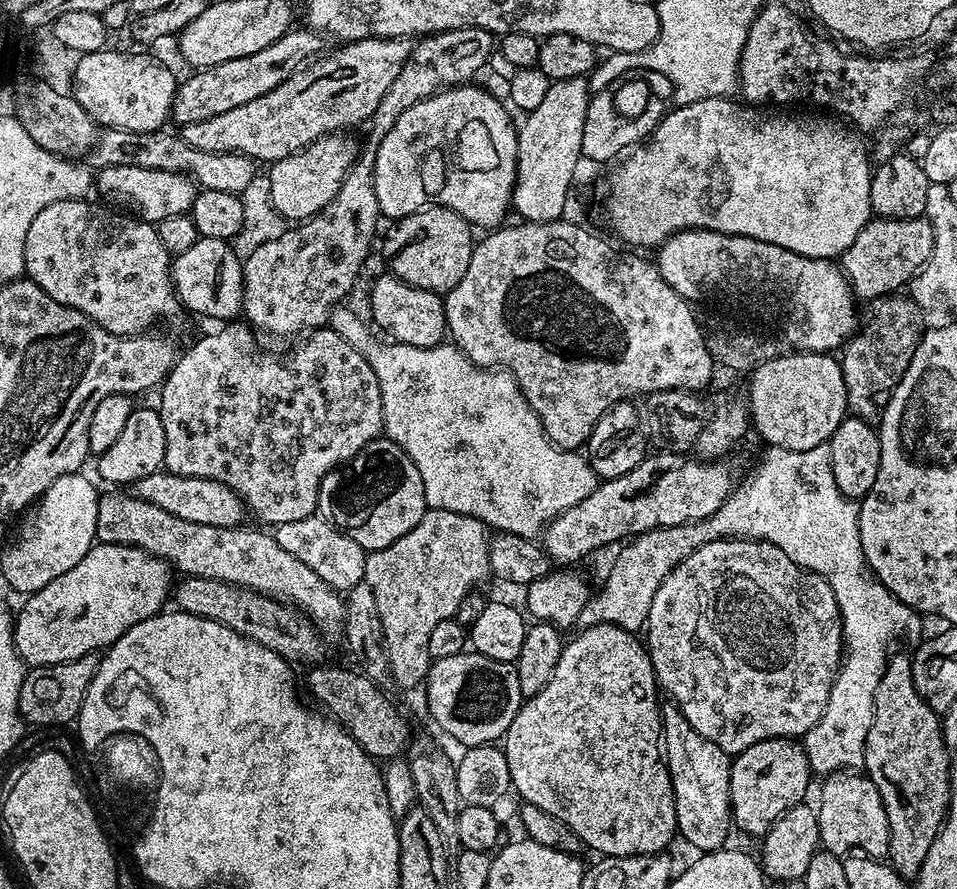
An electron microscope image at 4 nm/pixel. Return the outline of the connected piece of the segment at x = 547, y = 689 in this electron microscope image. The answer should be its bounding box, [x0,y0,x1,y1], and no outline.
[502,624,677,857]

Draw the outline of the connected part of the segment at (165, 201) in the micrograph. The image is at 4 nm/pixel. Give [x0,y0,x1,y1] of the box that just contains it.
[94,166,198,226]

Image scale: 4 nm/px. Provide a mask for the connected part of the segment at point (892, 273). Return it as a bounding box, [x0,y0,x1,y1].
[842,218,934,302]

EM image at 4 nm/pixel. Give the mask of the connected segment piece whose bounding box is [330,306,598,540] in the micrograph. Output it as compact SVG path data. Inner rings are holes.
M340 306L333 311L330 317L330 327L343 340L350 342L350 346L354 346L354 350L358 350L363 354L366 362L370 362L382 392L383 435L387 439L393 440L398 446L402 446L402 450L406 450L406 454L414 462L414 466L418 466L418 474L422 474L424 502L428 508L454 510L454 514L466 514L470 518L478 518L483 524L488 525L489 529L496 532L509 532L510 534L518 534L527 540L536 540L555 516L570 510L570 506L578 506L578 502L582 502L582 498L586 498L596 489L598 477L594 474L591 466L588 465L587 459L579 451L565 450L550 442L550 438L544 433L544 428L540 425L538 414L534 414L530 402L526 402L526 398L516 384L516 379L512 377L511 372L494 368L480 368L474 362L467 360L463 350L451 342L423 348L422 346L406 346L395 342L385 342L383 339L380 339L381 341L375 340L372 337L373 329L367 323L364 325L350 309L344 307L348 306Z

